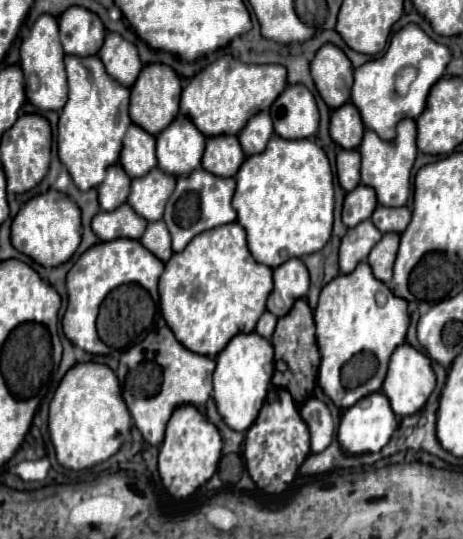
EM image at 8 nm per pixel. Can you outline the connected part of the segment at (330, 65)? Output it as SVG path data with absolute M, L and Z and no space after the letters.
M323 44L311 60L311 76L329 108L339 108L349 102L353 66L341 48L335 44Z

